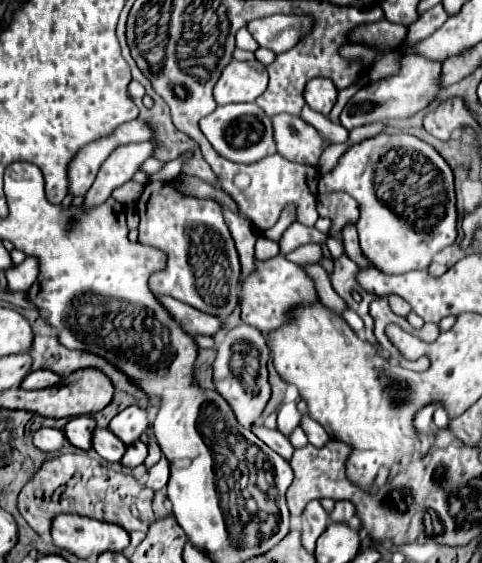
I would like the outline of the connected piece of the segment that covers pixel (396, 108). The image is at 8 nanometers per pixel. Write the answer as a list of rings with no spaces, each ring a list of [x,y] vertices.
[[[404,54],[400,62],[402,62],[400,74],[380,80],[376,84],[364,86],[364,90],[360,90],[360,94],[356,94],[356,98],[352,98],[352,102],[348,102],[348,106],[340,114],[340,124],[346,130],[354,130],[358,126],[372,124],[372,122],[410,118],[412,114],[424,110],[436,98],[436,94],[440,90],[442,64],[422,58],[422,56],[416,56],[416,54]]]

